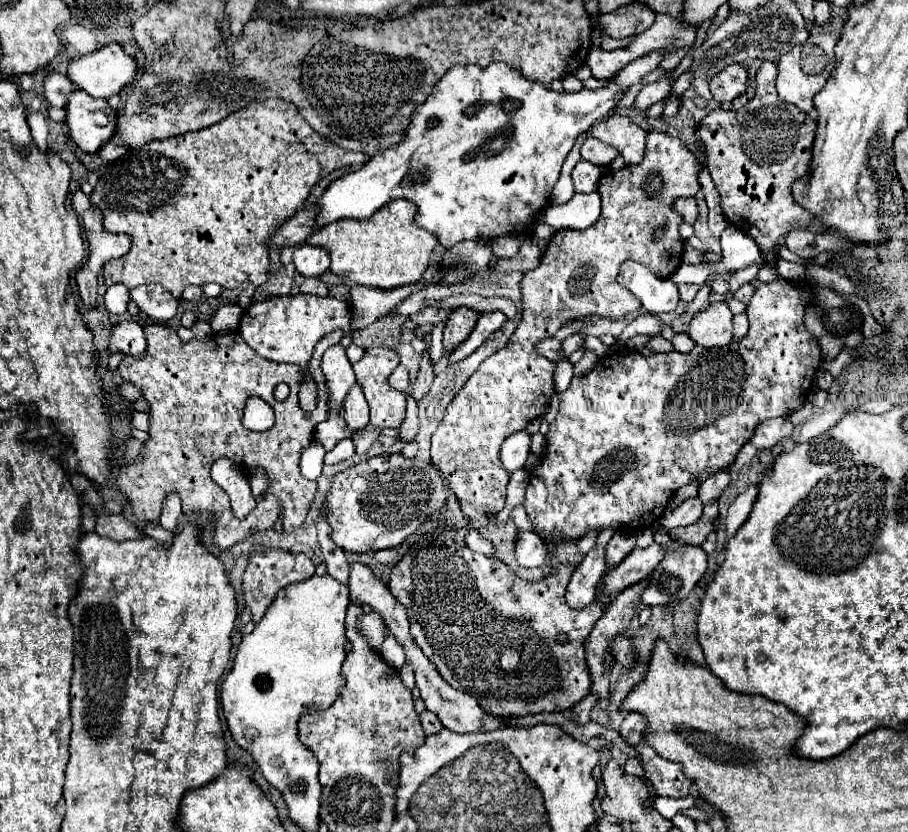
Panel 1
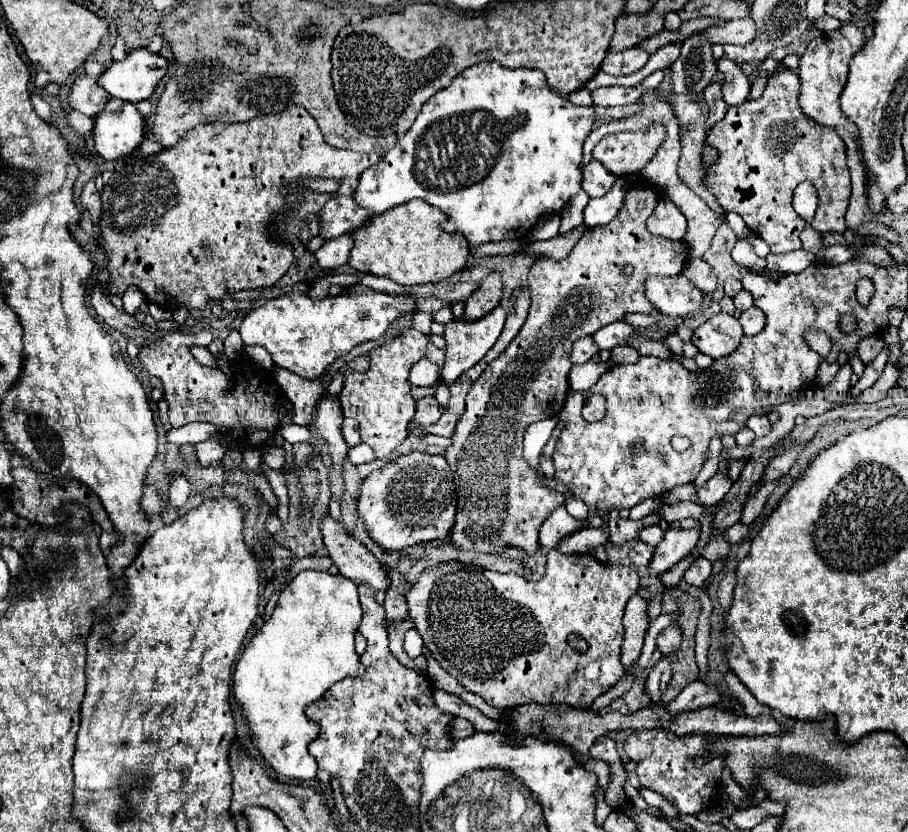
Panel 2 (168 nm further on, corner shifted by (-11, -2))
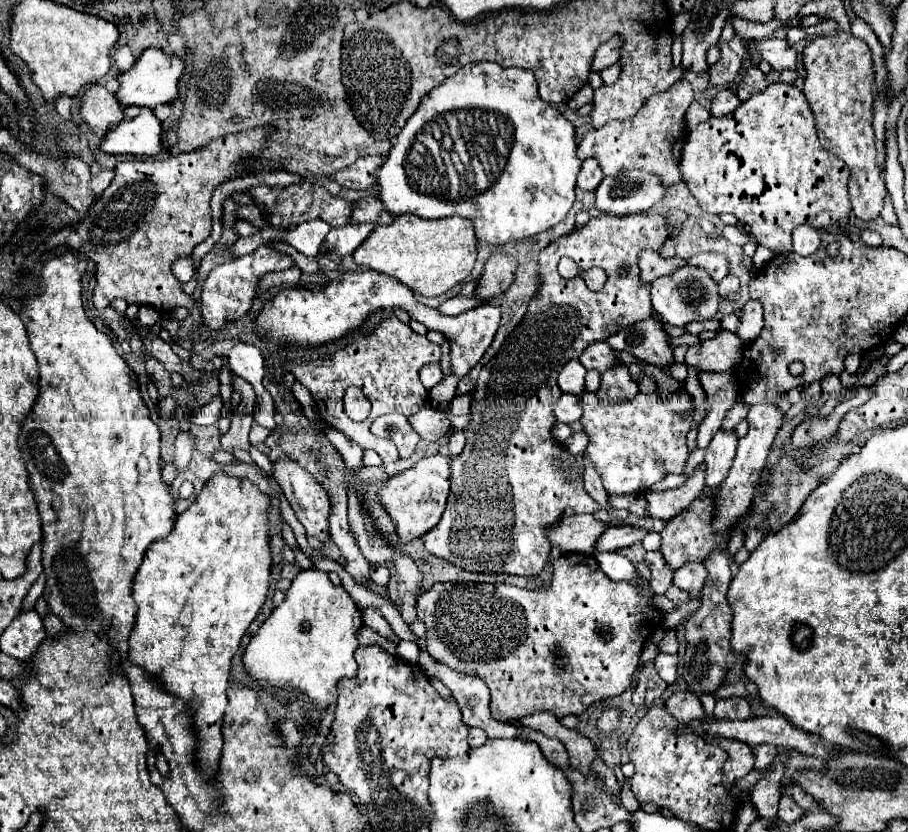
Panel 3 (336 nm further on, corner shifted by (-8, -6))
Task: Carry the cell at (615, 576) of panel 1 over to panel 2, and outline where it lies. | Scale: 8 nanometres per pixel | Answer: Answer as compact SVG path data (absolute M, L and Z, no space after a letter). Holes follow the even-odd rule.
M667 529L665 539L655 547L655 555L649 567L655 573L669 571L675 563L679 563L693 551L693 547L699 541L699 533L701 533L699 529L685 529L685 531Z

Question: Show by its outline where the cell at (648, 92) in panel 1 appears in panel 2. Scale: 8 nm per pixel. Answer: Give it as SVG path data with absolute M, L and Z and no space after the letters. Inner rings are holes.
M701 31L691 33L681 43L681 55L671 65L671 81L675 93L701 93L717 75L717 63L711 43Z

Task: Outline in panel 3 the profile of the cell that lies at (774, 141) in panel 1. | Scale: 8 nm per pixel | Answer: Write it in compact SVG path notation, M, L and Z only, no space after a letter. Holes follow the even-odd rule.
M772 83L768 89L756 93L756 97L744 101L728 117L710 117L706 123L694 127L682 149L680 173L702 211L736 215L742 225L750 227L746 231L774 255L792 251L792 231L798 225L810 225L818 231L832 225L840 229L850 225L848 167L820 147L806 97L792 83Z

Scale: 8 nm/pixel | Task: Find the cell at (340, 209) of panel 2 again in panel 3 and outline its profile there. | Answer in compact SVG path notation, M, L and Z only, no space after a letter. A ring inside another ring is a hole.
M368 195L364 199L354 201L352 215L350 215L350 225L360 225L360 223L370 223L370 225L390 225L392 215L384 211L384 205L380 205L380 199L376 195Z

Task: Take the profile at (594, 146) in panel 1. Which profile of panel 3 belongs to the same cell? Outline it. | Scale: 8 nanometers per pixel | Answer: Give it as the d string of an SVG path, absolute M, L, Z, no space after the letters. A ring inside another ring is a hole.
M678 81L668 93L650 97L636 113L636 117L628 121L608 121L602 129L592 129L588 131L582 141L578 143L578 157L588 159L594 157L598 159L602 173L608 175L618 175L620 171L648 171L660 177L660 183L664 187L674 185L682 181L680 177L680 153L684 147L684 141L688 137L686 125L684 125L684 113L692 103L692 89L686 81Z

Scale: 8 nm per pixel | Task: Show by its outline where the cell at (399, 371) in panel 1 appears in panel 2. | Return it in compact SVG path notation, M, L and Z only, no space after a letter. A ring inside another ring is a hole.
M425 357L417 361L409 373L409 381L413 387L431 387L437 379L439 379L439 367Z

